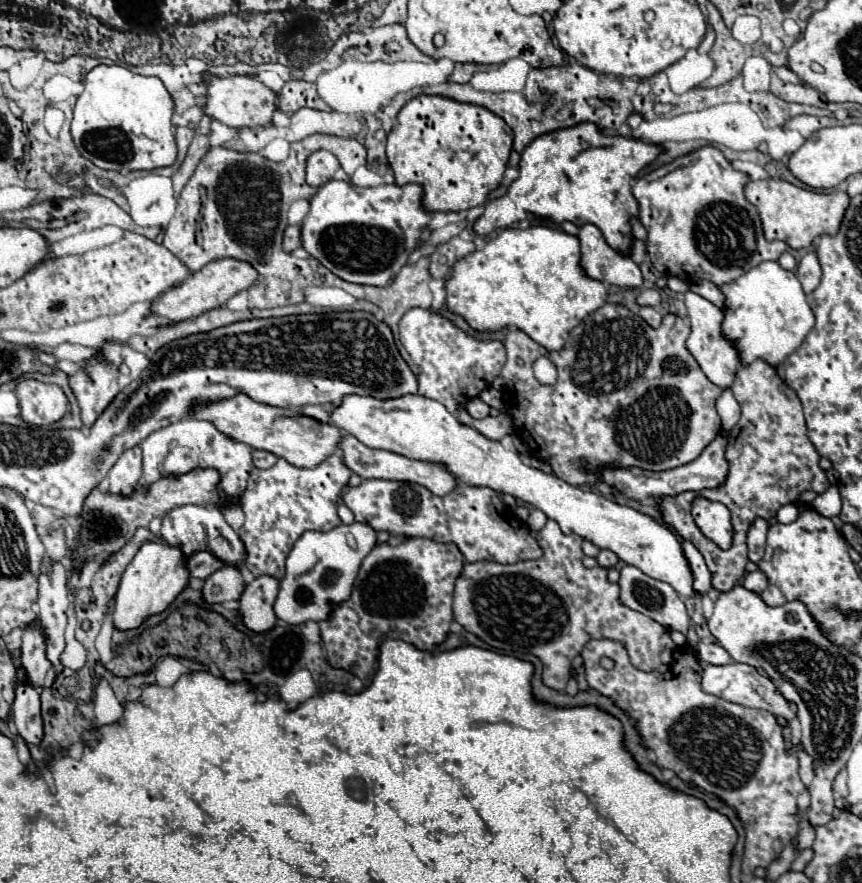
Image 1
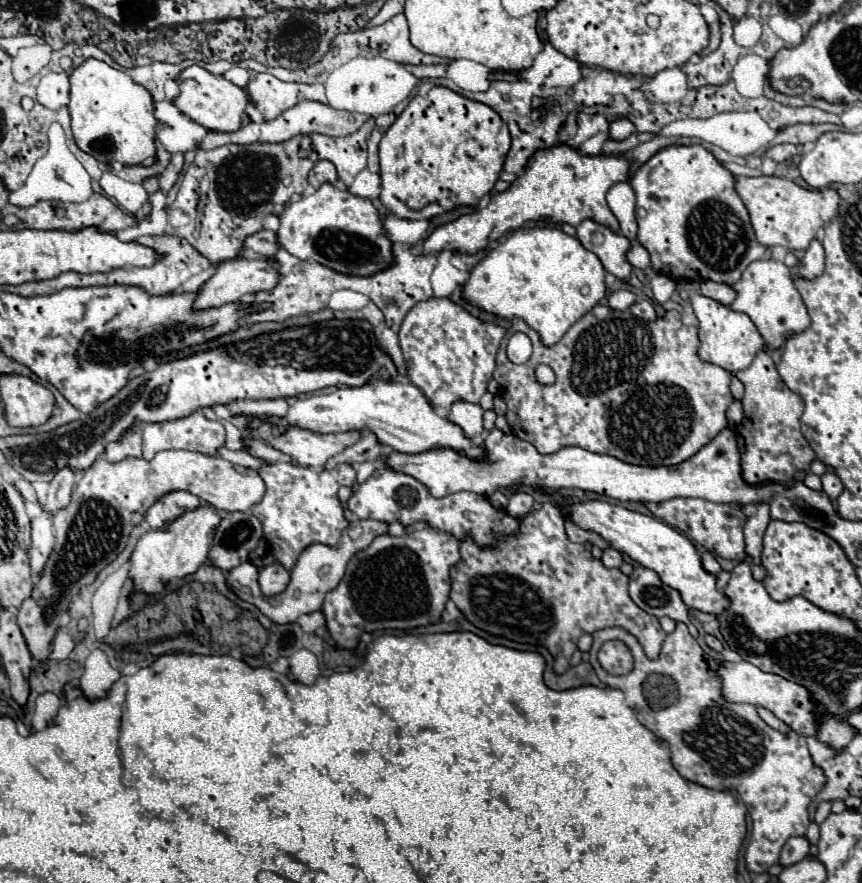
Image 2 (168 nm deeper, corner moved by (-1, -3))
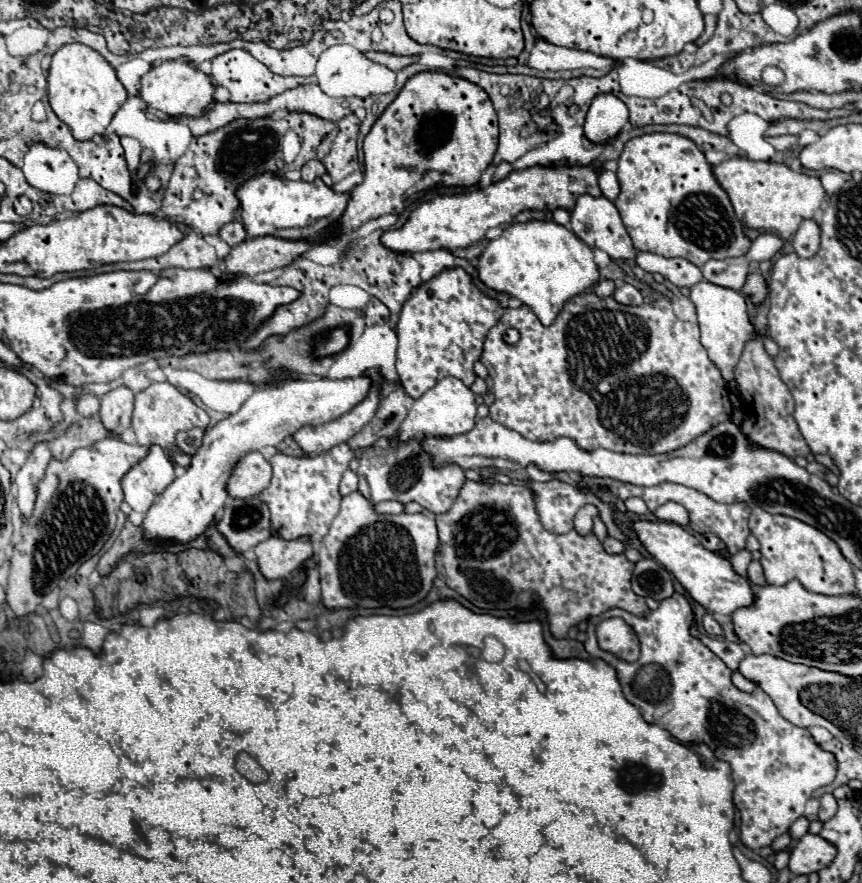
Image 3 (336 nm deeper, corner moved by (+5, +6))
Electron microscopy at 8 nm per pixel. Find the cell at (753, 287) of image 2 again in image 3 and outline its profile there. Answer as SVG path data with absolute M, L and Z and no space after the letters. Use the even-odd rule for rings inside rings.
M750 272L746 278L746 284L740 290L746 298L750 298L754 304L762 304L768 296L768 280L762 272Z

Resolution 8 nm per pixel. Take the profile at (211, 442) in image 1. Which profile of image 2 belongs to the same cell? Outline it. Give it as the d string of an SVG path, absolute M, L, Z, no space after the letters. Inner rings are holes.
M194 411L188 417L180 417L174 421L162 421L162 423L142 423L142 455L144 459L152 459L154 453L164 449L186 449L186 451L198 451L206 455L216 455L216 449L224 445L224 427L220 421L210 421L204 417L202 411Z

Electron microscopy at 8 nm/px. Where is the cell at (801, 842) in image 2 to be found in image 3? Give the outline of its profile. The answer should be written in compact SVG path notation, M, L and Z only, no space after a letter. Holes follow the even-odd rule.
M800 818L800 820L796 820L792 826L790 826L790 830L788 830L788 834L794 838L794 840L800 840L806 832L808 832L808 820L806 818Z

